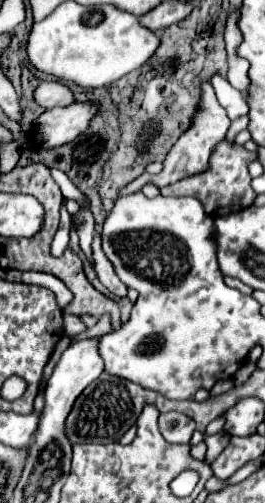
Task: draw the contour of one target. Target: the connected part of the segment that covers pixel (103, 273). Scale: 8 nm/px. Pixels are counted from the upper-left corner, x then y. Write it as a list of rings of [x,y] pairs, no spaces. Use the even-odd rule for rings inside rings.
[[[101,236],[93,238],[93,258],[95,258],[95,272],[97,272],[99,280],[101,280],[101,284],[109,292],[113,292],[115,296],[119,296],[119,298],[127,296],[127,286],[117,278],[111,262],[107,260],[107,256],[101,250]]]

